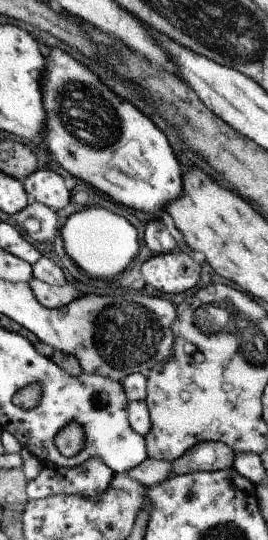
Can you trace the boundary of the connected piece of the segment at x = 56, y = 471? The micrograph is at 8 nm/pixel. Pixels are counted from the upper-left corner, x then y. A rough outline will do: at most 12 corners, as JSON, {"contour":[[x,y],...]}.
{"contour":[[101,458],[69,468],[44,463],[28,481],[35,500],[79,494],[97,502],[113,470]]}

